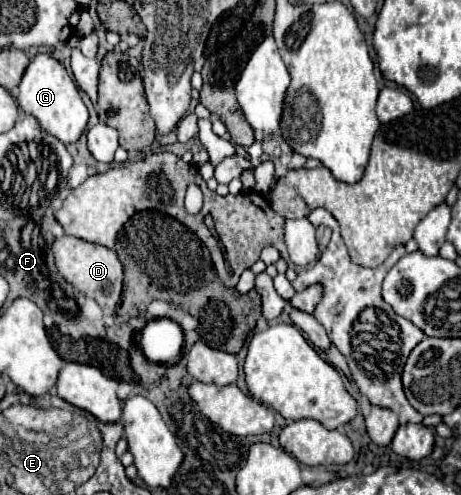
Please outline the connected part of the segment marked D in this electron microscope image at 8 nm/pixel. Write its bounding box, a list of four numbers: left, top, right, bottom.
[53,235,123,315]

